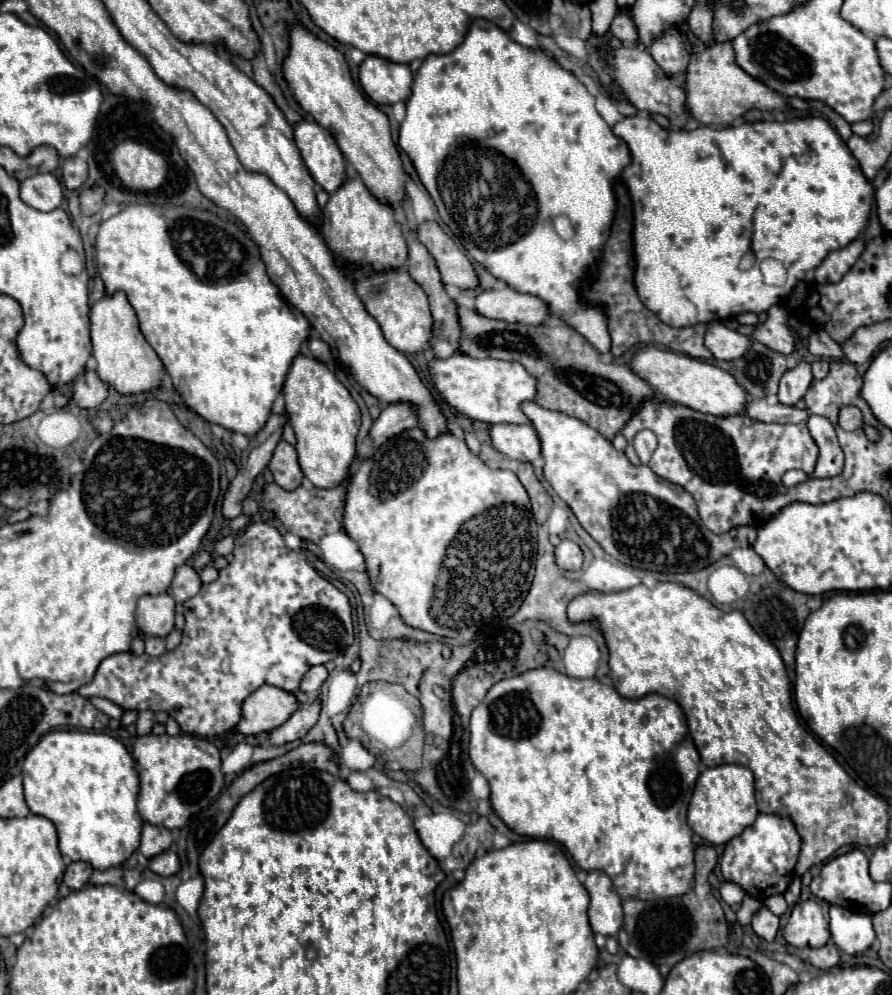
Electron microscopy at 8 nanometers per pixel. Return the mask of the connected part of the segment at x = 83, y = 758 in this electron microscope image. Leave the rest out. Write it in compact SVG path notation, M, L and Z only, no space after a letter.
M50 731L24 757L22 777L28 809L54 823L58 847L66 859L92 863L94 869L108 869L124 863L140 845L140 827L144 823L136 811L140 783L136 783L132 755L114 737L94 731Z

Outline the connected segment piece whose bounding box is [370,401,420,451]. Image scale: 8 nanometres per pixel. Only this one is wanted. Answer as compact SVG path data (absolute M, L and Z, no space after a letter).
M400 401L400 403L390 403L384 407L380 417L374 421L370 435L374 437L374 451L382 443L386 443L392 435L398 435L400 431L416 427L418 421L418 411L412 403Z

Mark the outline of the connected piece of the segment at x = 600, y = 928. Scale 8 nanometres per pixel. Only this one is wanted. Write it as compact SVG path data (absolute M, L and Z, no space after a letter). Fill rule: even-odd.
M590 871L584 887L590 895L588 919L592 931L604 937L616 937L622 927L622 905L610 877L602 871Z

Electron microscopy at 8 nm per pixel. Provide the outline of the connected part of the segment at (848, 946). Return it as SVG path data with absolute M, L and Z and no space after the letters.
M830 907L830 933L836 947L844 953L862 953L874 941L872 919L866 913L852 913L846 907Z

